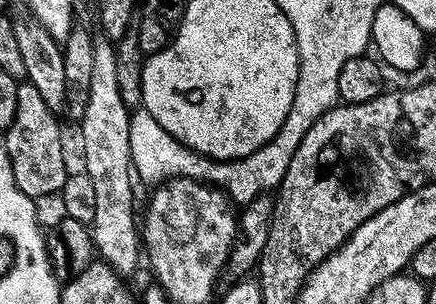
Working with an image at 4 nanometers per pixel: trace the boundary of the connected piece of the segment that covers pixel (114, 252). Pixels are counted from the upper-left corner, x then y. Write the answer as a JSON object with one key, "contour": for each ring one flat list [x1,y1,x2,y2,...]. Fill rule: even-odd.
{"contour":[[107,38,96,39,93,78,89,84,87,105,81,117,82,167,93,182,97,201,89,227,98,259,124,273,137,271,139,260,141,264,141,232,137,227,137,212,135,216,135,188,131,185,133,169,129,150,130,121,131,112,122,98,121,86,118,84,116,45]]}

